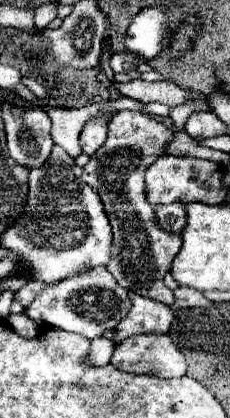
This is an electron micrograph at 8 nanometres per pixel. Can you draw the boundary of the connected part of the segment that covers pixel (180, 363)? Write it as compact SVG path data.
M141 333L127 337L115 347L111 363L133 373L155 373L159 377L185 375L185 357L173 345L169 333Z

